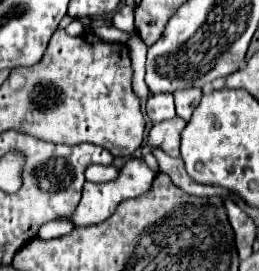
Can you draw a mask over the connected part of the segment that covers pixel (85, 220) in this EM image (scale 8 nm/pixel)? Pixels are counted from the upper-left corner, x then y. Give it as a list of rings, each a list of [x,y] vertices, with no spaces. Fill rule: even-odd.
[[[134,157],[124,163],[124,167],[120,169],[120,175],[118,175],[114,181],[100,183],[100,185],[86,183],[86,185],[84,185],[84,193],[82,193],[82,201],[80,201],[78,209],[72,213],[70,219],[76,223],[76,227],[102,223],[102,221],[106,221],[106,219],[116,211],[116,207],[118,207],[122,201],[134,199],[134,197],[146,193],[146,191],[152,187],[152,179],[154,179],[154,177],[156,177],[156,175],[154,175],[152,169],[144,163],[144,159],[142,159],[142,157]]]

